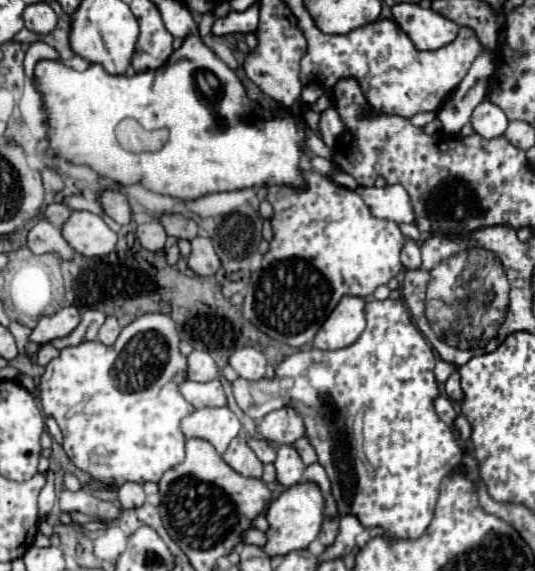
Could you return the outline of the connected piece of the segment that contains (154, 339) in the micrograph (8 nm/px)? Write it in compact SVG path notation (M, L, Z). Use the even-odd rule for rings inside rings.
M144 314L144 316L136 318L134 322L130 322L120 332L118 340L112 346L104 346L102 342L84 342L80 346L64 348L64 350L60 350L60 356L54 358L46 366L46 372L42 374L40 384L36 386L36 390L32 394L34 394L34 398L38 398L44 414L54 416L54 420L58 422L58 426L62 430L62 436L64 436L64 444L62 446L64 446L64 452L68 454L68 458L80 470L88 472L94 480L104 482L104 484L124 484L124 482L144 484L144 482L158 482L166 470L170 470L172 466L176 466L176 464L180 464L184 460L184 434L180 430L180 420L184 416L188 416L194 408L178 392L178 384L182 380L186 380L186 358L180 354L178 342L180 342L180 336L178 336L178 330L176 330L176 326L174 326L174 322L172 322L170 316L166 316L166 314Z

